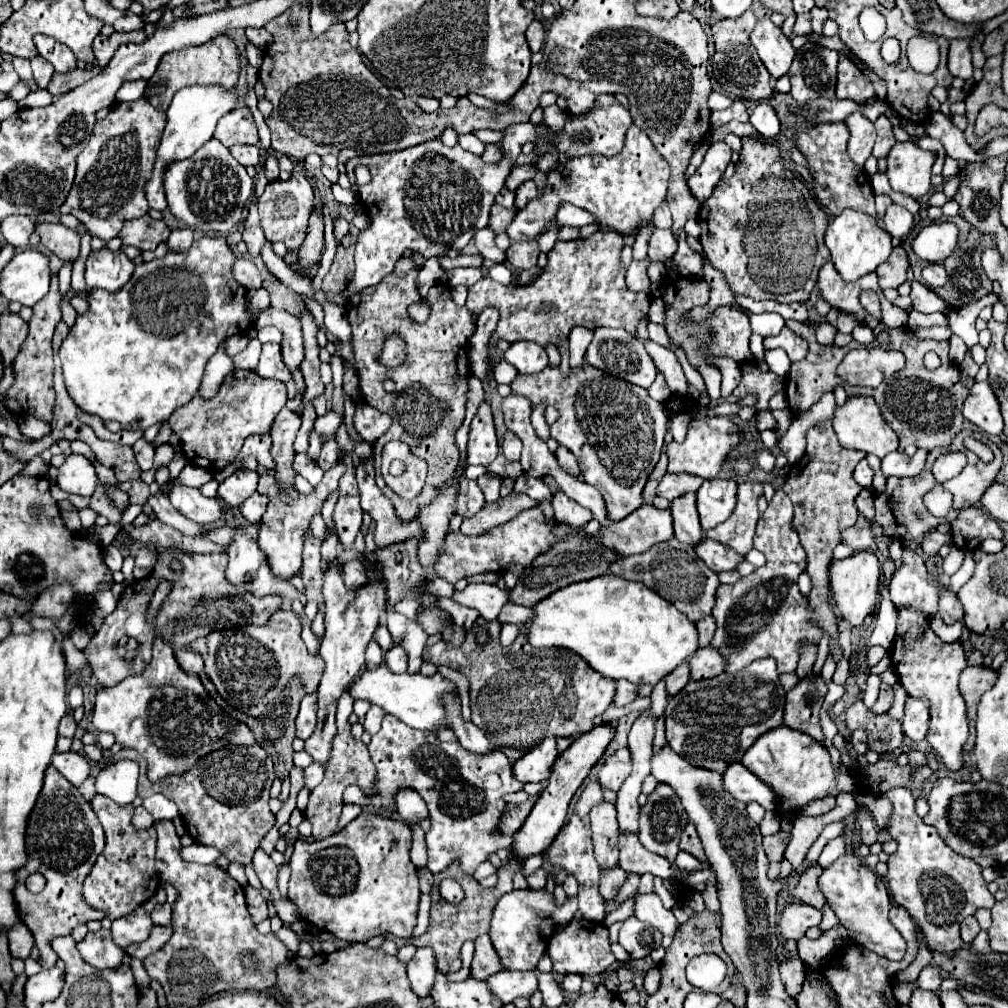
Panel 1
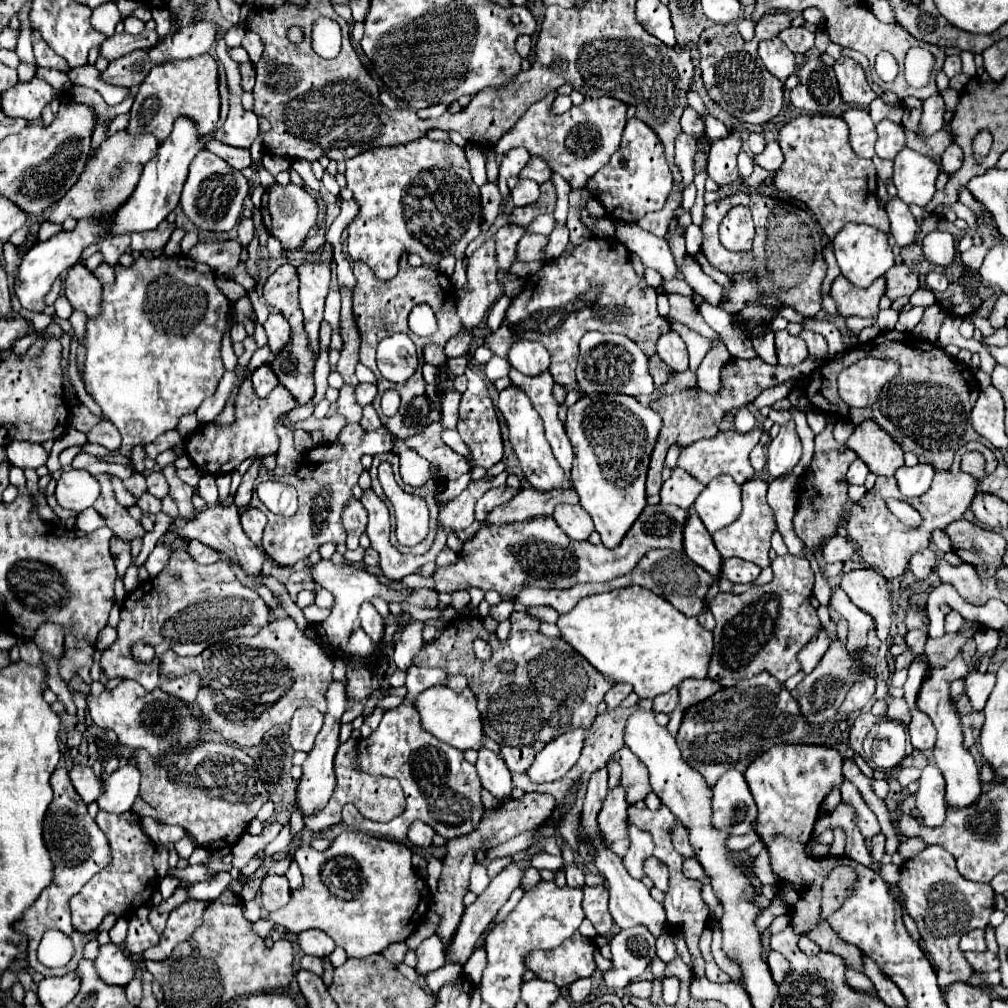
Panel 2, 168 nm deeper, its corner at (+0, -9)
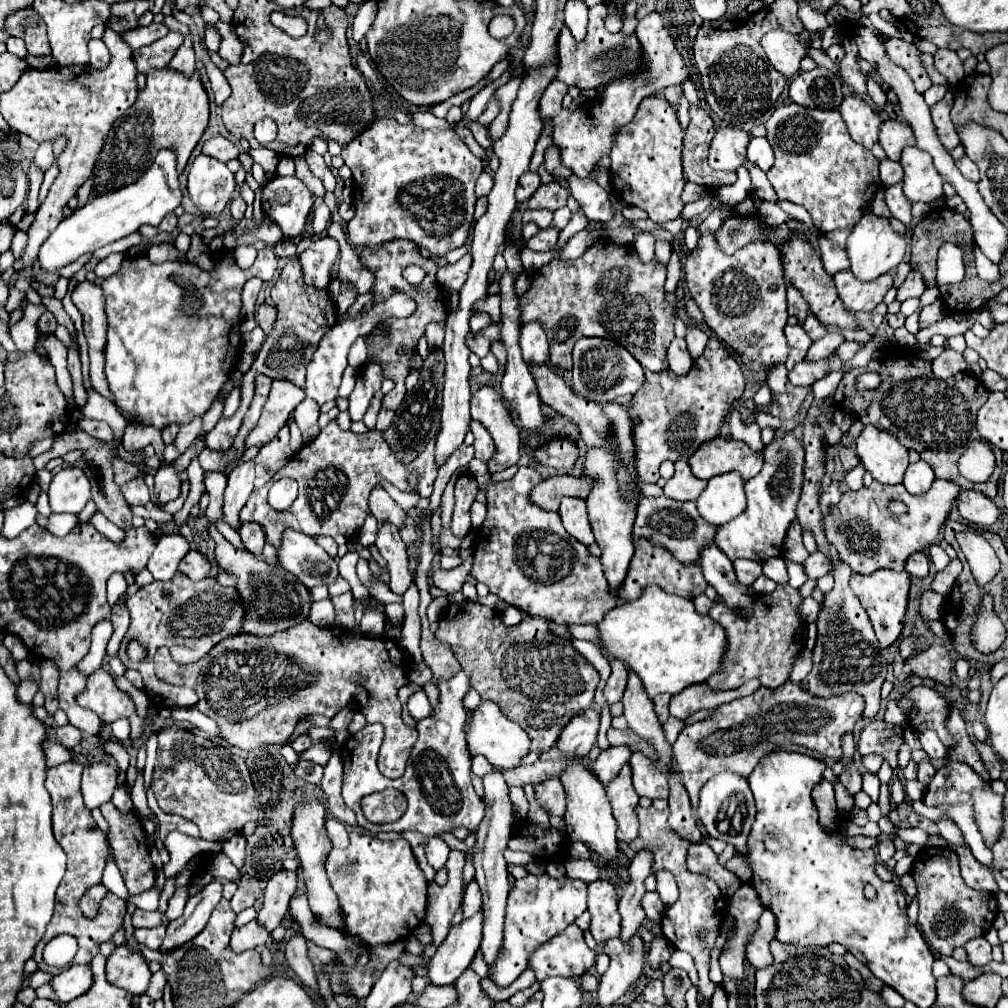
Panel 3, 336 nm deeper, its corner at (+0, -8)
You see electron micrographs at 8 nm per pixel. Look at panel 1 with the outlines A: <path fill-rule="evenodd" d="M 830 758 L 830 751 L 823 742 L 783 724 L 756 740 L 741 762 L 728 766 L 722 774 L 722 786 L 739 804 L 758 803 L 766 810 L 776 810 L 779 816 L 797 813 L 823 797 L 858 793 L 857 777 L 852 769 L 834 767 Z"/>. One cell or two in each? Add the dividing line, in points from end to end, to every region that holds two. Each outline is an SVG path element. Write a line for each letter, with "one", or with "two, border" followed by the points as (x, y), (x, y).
A: two, border (741, 761), (773, 792), (776, 802), (775, 809)

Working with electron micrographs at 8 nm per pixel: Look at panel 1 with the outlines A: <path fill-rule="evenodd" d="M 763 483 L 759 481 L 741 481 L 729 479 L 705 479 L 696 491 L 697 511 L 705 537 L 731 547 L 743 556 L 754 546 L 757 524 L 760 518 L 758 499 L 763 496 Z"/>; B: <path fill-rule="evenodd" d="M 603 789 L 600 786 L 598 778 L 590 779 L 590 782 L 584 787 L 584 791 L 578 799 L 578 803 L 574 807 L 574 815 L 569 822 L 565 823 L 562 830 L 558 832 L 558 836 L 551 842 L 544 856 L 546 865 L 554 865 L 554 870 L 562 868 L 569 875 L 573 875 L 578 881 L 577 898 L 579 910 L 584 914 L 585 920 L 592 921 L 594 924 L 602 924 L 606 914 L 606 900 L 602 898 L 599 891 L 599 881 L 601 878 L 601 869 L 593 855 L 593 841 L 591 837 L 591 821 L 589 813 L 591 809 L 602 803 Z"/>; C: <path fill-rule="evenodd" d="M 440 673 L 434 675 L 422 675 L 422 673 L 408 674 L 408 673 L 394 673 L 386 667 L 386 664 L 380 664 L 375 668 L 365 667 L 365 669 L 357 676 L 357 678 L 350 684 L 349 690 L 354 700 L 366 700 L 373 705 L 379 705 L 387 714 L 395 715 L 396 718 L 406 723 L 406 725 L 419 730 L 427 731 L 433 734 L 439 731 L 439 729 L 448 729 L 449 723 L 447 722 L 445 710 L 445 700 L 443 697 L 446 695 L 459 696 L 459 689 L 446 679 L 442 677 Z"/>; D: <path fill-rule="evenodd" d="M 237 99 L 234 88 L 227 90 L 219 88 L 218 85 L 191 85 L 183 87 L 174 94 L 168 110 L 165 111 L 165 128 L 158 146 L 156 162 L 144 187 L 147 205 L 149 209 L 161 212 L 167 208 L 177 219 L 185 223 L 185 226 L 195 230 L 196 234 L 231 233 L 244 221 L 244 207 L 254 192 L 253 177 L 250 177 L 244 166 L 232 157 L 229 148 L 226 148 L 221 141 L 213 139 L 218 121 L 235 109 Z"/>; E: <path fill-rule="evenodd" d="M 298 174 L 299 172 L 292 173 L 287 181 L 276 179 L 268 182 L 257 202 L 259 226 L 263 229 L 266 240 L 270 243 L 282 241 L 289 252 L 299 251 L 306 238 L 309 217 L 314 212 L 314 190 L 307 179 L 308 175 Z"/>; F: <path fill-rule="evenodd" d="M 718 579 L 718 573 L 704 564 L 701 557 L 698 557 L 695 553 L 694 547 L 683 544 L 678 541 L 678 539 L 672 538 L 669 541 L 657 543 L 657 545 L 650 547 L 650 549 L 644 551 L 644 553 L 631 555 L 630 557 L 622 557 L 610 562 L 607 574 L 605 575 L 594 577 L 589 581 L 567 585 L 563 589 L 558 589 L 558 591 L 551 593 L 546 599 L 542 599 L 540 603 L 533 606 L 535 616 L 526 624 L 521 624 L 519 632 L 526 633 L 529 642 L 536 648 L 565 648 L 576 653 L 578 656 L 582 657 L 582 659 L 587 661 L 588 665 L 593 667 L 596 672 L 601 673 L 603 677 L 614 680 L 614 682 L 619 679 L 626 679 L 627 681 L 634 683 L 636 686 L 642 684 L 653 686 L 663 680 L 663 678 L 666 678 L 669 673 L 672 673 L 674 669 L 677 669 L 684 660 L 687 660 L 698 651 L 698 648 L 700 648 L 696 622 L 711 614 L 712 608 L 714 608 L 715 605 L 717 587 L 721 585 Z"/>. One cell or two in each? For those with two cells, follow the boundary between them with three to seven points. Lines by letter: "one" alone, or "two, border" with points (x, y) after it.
A: two, border (739, 482), (736, 490), (736, 503), (732, 512), (722, 522), (704, 531)
B: one
C: one
D: two, border (212, 139), (206, 140), (192, 156), (178, 159), (165, 170), (162, 184), (167, 207)
E: one
F: two, border (607, 574), (611, 573), (630, 580), (639, 580), (669, 600), (695, 622)

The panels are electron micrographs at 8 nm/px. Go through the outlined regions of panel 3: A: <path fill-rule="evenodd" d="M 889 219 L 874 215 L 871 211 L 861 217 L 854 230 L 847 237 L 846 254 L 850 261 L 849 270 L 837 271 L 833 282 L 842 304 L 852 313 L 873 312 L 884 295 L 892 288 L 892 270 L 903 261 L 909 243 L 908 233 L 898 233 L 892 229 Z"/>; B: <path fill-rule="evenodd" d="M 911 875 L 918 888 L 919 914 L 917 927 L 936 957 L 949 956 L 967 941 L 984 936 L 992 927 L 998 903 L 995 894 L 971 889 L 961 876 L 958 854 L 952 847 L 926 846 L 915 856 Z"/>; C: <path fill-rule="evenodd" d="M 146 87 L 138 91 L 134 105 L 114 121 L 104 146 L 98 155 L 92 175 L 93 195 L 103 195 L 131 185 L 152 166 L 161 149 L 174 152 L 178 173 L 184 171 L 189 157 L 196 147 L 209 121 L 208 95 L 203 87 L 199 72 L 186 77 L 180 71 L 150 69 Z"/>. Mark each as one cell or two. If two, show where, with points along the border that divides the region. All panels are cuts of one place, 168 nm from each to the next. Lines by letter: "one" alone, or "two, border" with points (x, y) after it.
A: two, border (848, 270), (860, 280), (865, 281), (872, 280), (884, 272), (889, 272)
B: one
C: one

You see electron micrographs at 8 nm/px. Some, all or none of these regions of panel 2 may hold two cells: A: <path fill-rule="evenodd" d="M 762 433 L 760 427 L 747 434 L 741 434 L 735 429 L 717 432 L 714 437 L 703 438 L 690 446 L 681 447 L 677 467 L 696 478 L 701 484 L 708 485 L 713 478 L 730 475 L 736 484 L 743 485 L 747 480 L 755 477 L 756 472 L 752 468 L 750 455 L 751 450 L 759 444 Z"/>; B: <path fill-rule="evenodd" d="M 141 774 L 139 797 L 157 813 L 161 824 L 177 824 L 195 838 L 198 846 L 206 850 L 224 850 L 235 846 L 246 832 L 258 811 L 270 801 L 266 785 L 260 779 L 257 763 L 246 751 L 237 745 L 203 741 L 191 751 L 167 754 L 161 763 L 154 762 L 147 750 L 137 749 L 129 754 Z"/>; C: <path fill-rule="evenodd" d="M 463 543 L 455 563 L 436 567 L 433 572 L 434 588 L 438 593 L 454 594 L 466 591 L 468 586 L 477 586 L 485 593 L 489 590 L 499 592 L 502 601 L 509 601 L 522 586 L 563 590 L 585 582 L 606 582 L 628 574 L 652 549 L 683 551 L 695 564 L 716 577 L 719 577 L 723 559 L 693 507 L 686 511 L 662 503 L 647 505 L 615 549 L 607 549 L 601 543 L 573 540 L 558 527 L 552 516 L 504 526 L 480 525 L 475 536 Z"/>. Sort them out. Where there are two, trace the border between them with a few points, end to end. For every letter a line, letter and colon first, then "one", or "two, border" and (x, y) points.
A: one
B: one
C: two, border (687, 511), (681, 533), (683, 550)

